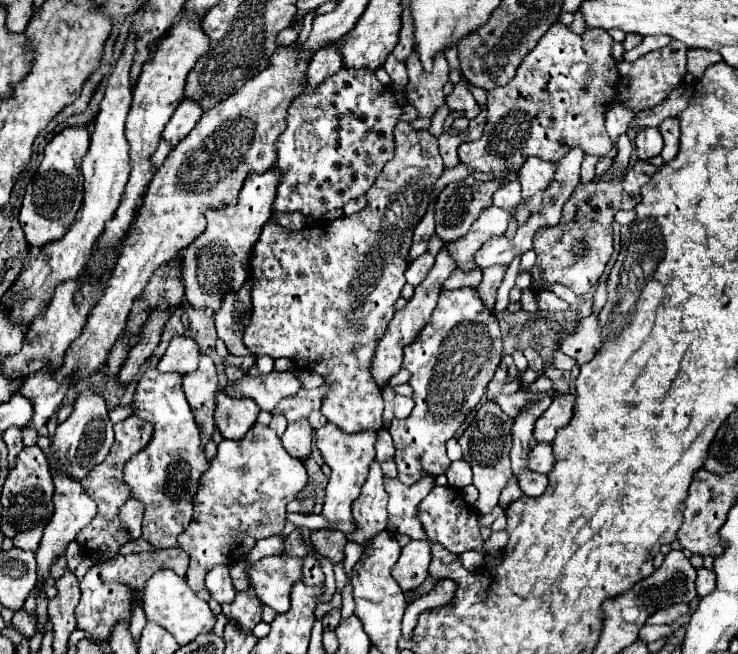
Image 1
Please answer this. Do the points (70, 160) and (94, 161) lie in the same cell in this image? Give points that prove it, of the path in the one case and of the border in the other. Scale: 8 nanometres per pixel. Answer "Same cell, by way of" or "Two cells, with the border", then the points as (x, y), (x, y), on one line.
Two cells, with the border (76, 215), (83, 203), (84, 178), (81, 172), (81, 164), (84, 155), (87, 155), (89, 151), (91, 124)

